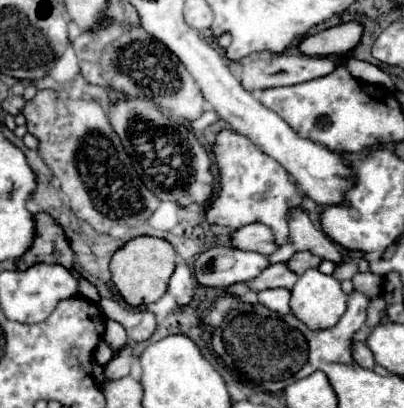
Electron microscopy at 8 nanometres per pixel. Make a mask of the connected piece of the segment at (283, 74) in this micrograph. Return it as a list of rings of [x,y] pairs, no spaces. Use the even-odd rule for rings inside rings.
[[[278,55],[272,61],[250,61],[242,65],[240,81],[246,91],[280,87],[280,85],[298,85],[310,79],[324,77],[336,69],[332,57],[296,57],[296,55]]]

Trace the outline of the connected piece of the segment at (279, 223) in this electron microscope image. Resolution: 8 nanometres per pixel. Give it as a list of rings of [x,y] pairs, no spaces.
[[[220,131],[214,145],[216,163],[220,169],[222,189],[212,201],[206,219],[210,225],[228,225],[238,229],[240,223],[264,223],[274,231],[276,243],[286,243],[288,237],[288,209],[298,207],[302,201],[300,191],[290,181],[288,173],[272,157],[258,151],[252,141],[232,131]]]

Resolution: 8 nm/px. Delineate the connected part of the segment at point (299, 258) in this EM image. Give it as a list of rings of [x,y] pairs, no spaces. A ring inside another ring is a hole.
[[[304,251],[294,255],[290,261],[288,261],[288,267],[296,273],[296,275],[302,275],[306,269],[310,267],[318,267],[320,265],[320,257],[314,257],[309,251]]]

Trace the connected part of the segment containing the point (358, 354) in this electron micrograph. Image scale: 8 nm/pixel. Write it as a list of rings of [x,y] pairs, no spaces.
[[[354,343],[354,345],[352,345],[352,359],[354,359],[360,367],[366,367],[366,369],[372,369],[372,367],[374,367],[372,351],[370,351],[364,343]]]

